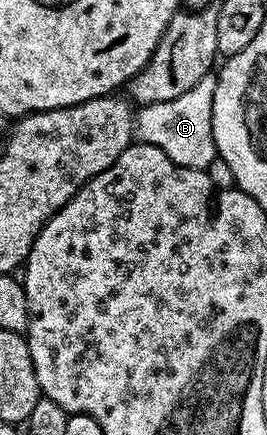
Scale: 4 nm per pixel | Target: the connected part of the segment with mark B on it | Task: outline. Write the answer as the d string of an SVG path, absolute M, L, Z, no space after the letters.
M210 73L206 77L202 77L202 81L198 81L198 85L194 85L194 89L182 93L182 97L174 97L174 101L162 101L140 107L134 115L135 138L141 143L149 143L158 149L162 149L162 153L166 153L166 157L170 157L170 161L174 161L178 165L207 169L210 161L218 158L214 133L212 132L212 110L214 109L216 80L217 76Z

